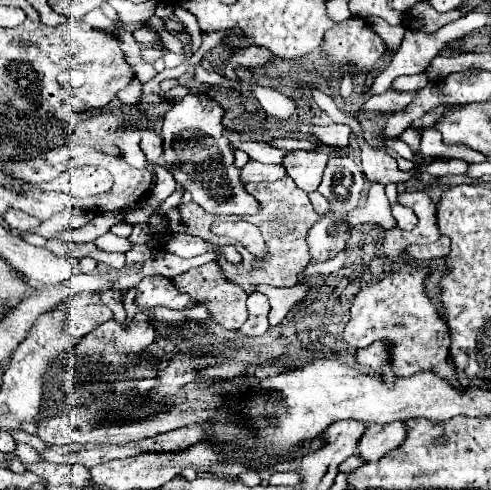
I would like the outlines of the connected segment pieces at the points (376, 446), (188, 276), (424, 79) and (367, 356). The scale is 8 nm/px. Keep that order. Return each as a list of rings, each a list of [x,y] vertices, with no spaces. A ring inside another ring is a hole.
[[[404,422],[370,424],[358,442],[358,454],[366,458],[366,462],[380,460],[382,456],[386,456],[386,452],[402,446],[402,440],[406,440]]]
[[[208,262],[208,264],[202,264],[198,268],[192,268],[180,276],[176,276],[172,282],[180,292],[188,292],[190,296],[202,300],[204,306],[210,310],[210,316],[216,324],[220,324],[228,330],[238,330],[246,322],[246,318],[248,318],[246,298],[248,296],[240,286],[236,286],[224,278],[224,274],[220,272],[220,266],[216,262]]]
[[[418,74],[418,76],[400,76],[392,88],[398,92],[416,92],[420,88],[424,88],[428,84],[428,76],[426,74]]]
[[[372,344],[370,348],[364,348],[364,350],[358,350],[356,354],[356,360],[366,366],[366,368],[372,368],[372,370],[380,370],[382,366],[386,366],[388,362],[388,352],[386,352],[386,344]]]

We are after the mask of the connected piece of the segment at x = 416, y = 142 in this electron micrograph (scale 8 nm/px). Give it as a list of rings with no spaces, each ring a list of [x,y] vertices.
[[[408,128],[406,132],[402,132],[400,140],[406,142],[412,148],[412,154],[420,154],[420,134],[418,134],[418,130]]]

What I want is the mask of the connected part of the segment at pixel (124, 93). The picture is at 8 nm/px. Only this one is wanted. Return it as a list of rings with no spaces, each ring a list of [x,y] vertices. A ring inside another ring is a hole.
[[[129,84],[128,87],[120,90],[117,97],[122,103],[138,103],[142,94],[142,85]]]

